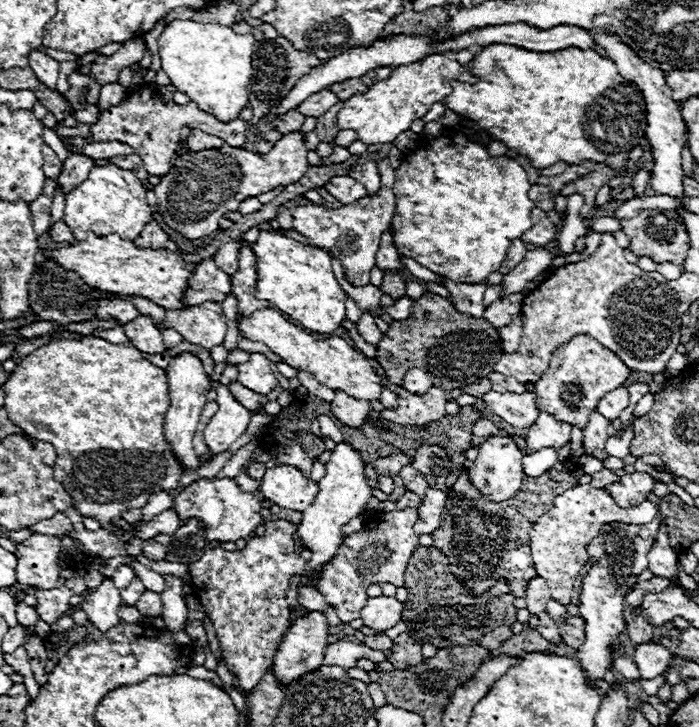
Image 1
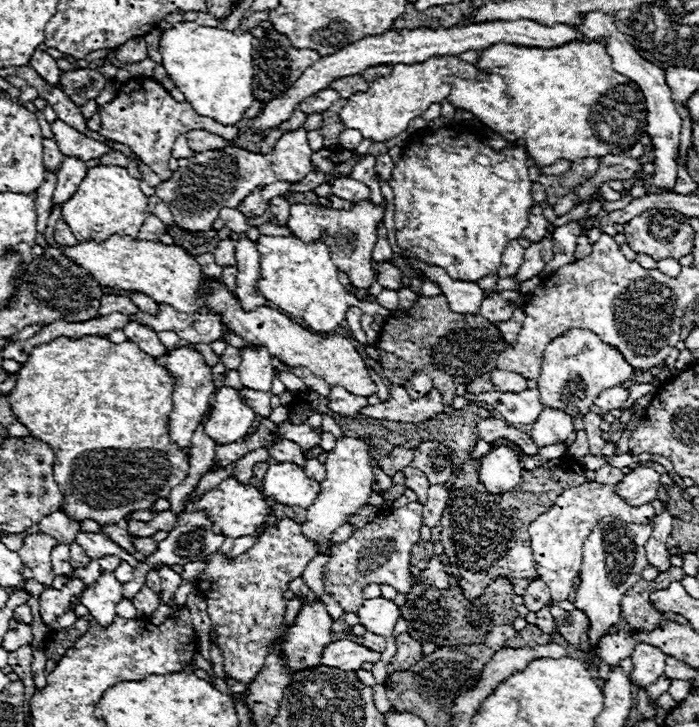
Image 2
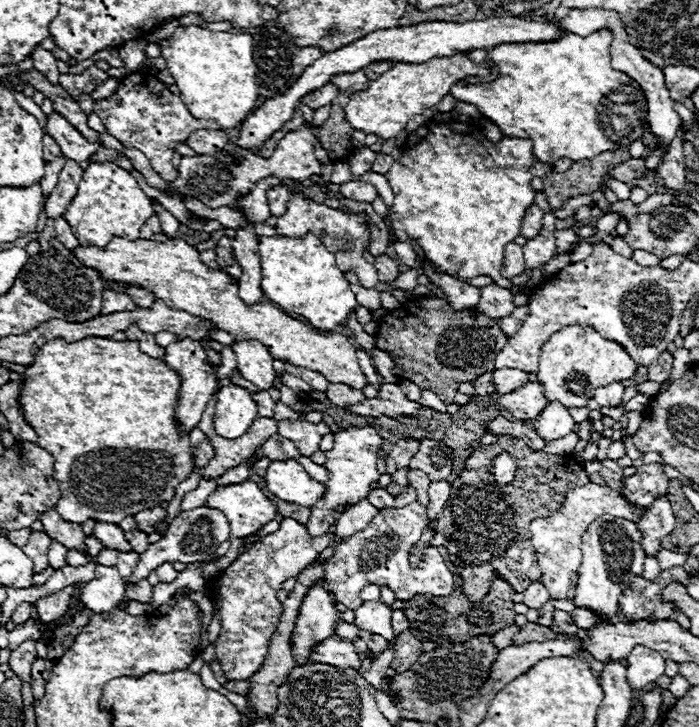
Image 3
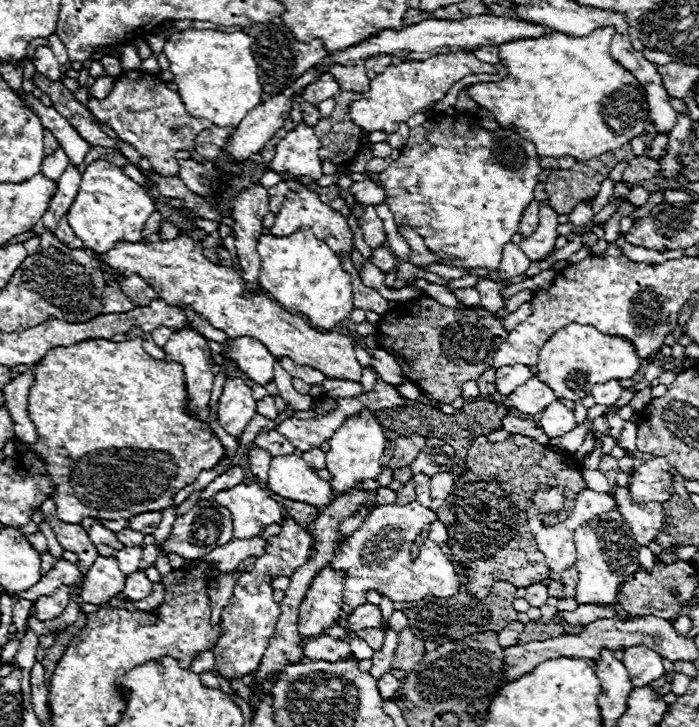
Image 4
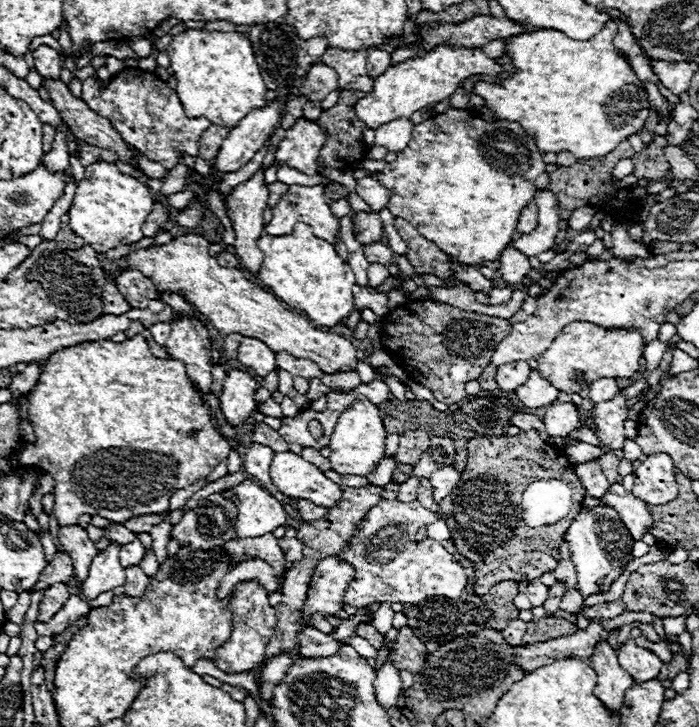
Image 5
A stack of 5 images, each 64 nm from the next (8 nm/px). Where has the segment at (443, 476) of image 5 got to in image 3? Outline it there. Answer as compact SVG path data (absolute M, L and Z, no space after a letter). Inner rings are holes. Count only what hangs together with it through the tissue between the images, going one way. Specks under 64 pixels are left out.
M436 480L430 484L430 490L428 490L430 504L426 506L426 510L428 510L428 516L432 516L432 520L436 520L438 512L442 512L442 508L446 506L450 492L452 492L452 484L448 480Z

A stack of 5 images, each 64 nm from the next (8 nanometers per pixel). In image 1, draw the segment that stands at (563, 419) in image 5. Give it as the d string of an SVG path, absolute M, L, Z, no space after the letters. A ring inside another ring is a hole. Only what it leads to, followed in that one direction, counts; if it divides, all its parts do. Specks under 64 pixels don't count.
M540 412L538 420L526 432L528 454L532 454L532 452L536 452L540 448L560 450L570 440L570 432L572 432L572 426L568 422L556 420L548 412Z

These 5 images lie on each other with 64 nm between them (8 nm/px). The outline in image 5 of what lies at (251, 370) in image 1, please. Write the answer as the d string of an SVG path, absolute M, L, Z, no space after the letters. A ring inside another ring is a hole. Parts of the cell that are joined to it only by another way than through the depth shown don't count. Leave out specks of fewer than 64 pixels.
M242 338L238 348L238 360L260 378L264 378L270 370L276 368L274 352L258 338Z

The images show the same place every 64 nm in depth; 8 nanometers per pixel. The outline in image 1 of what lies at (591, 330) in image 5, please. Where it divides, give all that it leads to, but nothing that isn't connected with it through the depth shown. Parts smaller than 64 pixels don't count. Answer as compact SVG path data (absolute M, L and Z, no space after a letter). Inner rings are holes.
M578 334L552 352L548 370L534 384L536 386L534 392L538 396L538 408L542 412L558 416L558 420L566 420L572 426L584 428L588 416L598 406L598 400L606 392L622 386L628 380L630 372L632 370L612 350L604 348L598 340L594 340L588 334Z

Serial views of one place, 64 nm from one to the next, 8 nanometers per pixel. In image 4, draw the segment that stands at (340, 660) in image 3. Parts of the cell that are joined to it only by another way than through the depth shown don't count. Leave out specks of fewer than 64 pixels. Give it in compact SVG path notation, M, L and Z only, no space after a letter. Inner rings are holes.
M312 636L306 638L304 656L310 660L344 660L350 654L350 644L330 636Z

